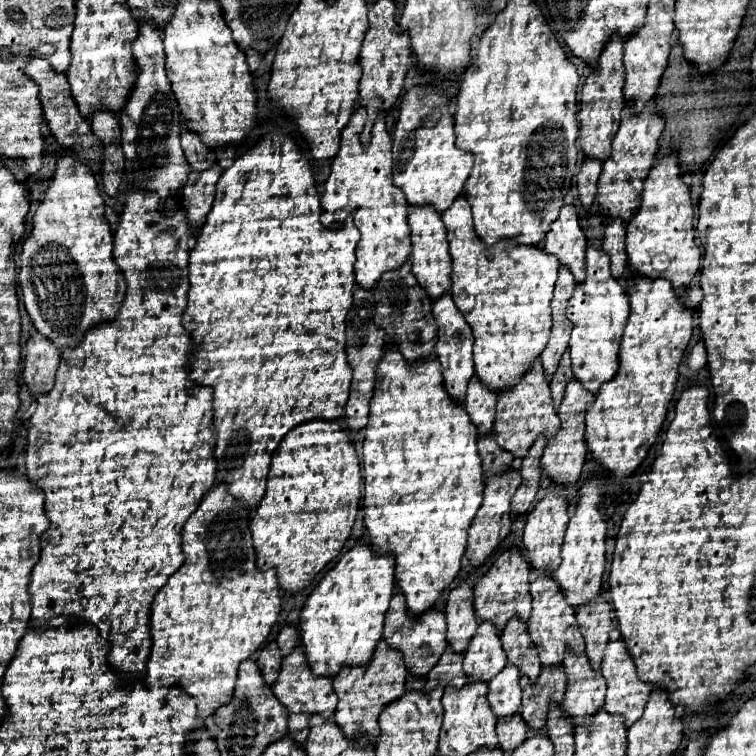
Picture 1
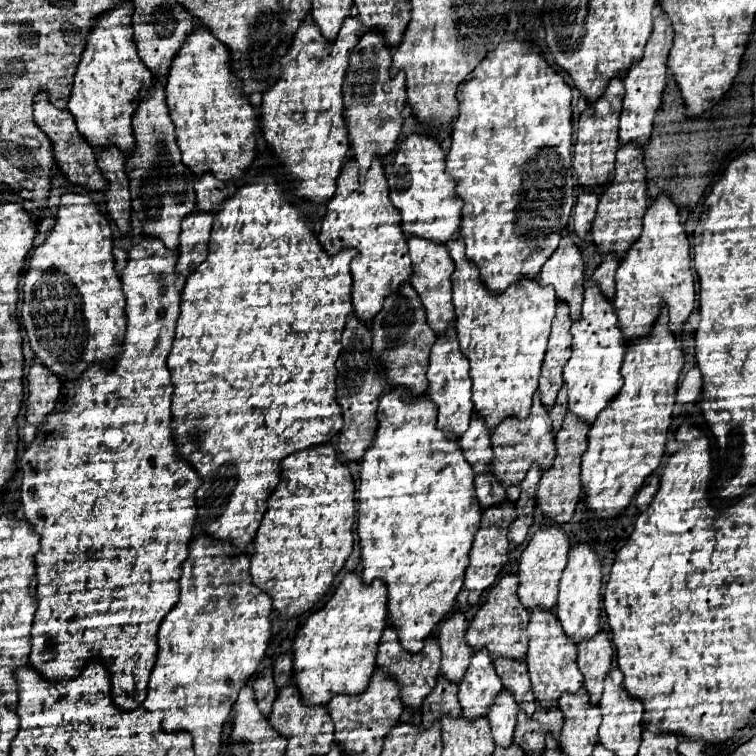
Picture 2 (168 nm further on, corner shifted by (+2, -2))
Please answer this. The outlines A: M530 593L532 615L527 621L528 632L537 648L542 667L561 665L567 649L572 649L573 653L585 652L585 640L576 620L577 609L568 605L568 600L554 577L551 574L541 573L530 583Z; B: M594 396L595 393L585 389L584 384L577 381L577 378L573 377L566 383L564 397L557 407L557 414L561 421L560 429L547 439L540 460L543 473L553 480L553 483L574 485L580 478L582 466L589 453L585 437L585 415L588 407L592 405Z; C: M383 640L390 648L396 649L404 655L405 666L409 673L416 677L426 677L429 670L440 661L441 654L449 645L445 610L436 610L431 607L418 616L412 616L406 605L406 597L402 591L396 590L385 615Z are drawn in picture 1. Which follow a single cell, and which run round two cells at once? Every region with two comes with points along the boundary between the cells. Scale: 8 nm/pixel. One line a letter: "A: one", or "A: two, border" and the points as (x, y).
A: one
B: one
C: one

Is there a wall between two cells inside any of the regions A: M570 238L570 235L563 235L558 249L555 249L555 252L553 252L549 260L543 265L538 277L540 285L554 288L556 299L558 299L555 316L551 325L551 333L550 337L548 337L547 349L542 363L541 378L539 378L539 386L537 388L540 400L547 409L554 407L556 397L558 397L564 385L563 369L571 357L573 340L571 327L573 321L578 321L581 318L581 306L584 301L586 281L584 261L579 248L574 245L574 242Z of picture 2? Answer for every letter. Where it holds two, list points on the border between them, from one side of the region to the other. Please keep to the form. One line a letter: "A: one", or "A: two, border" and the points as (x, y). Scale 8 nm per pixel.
A: two, border (558, 301), (561, 300), (566, 305), (568, 314), (573, 320)

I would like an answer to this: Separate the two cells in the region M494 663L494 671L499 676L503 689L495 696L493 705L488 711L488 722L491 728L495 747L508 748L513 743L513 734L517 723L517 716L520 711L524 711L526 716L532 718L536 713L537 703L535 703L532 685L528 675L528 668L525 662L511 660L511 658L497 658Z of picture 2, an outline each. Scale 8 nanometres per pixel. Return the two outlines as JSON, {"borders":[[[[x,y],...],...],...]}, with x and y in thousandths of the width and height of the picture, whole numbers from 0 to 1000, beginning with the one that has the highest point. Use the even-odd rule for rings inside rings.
{"borders":[[[[657,870],[652,877],[653,888],[660,894],[665,911],[680,922],[687,939],[704,950],[709,943],[710,930],[708,930],[696,877],[676,870]]],[[[664,911],[655,921],[644,948],[655,988],[672,989],[677,985],[685,943],[688,939],[680,922]]]]}

